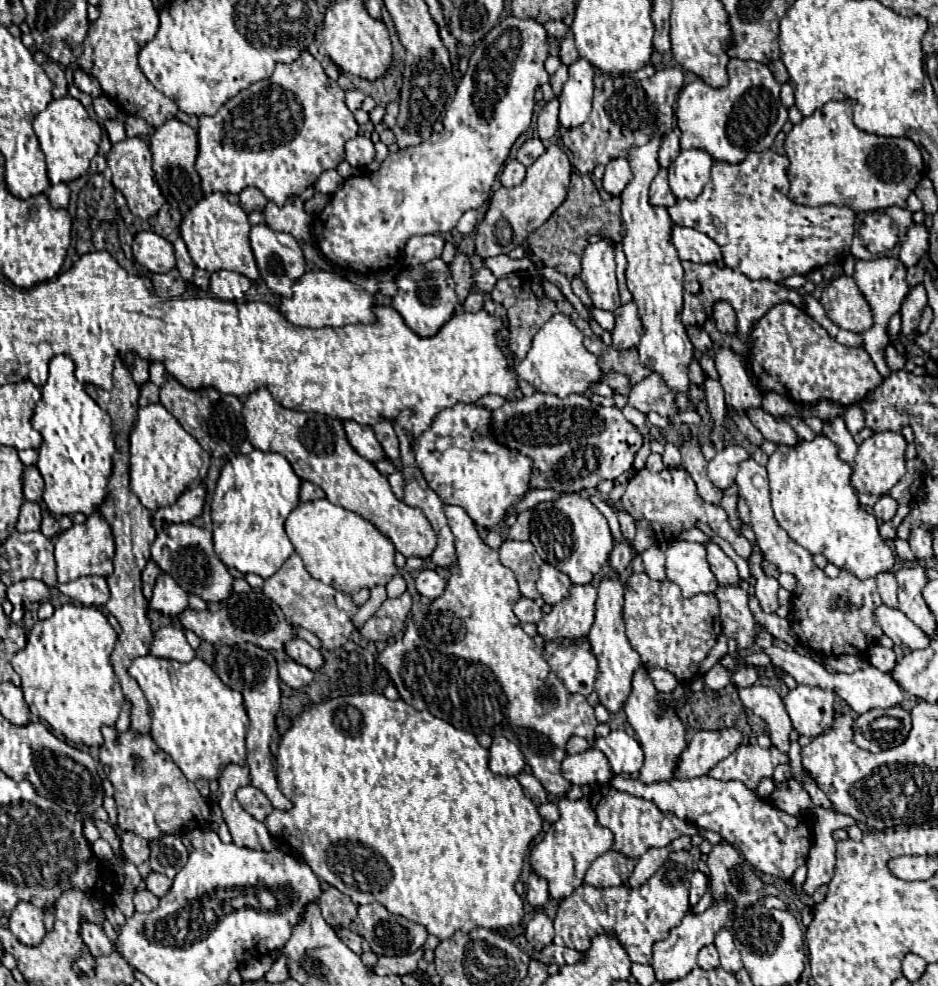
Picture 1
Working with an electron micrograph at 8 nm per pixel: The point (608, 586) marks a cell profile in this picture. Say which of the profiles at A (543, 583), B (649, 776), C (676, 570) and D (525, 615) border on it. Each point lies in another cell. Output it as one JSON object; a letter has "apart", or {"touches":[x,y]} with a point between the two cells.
{"A":"apart","B":{"touches":[631,686]},"C":"apart","D":"apart"}

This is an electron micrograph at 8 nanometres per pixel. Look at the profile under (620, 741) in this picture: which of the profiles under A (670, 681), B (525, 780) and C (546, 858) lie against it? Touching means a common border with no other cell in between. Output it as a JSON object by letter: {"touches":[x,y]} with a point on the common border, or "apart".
{"A":"apart","B":"apart","C":"apart"}

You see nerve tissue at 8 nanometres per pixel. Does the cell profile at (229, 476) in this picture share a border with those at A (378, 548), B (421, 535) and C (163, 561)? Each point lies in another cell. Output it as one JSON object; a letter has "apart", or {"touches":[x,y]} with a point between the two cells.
{"A":{"touches":[285,529]},"B":{"touches":[284,457]},"C":{"touches":[214,552]}}

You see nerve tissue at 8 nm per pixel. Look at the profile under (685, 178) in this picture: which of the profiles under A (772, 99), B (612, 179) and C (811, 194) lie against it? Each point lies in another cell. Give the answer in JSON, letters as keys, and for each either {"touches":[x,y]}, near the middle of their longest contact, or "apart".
{"A":{"touches":[700,148]},"B":"apart","C":"apart"}

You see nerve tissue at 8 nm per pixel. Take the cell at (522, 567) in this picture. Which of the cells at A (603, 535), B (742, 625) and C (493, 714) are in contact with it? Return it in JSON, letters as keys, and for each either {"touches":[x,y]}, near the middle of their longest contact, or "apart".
{"A":{"touches":[536,550]},"B":"apart","C":{"touches":[509,570]}}

